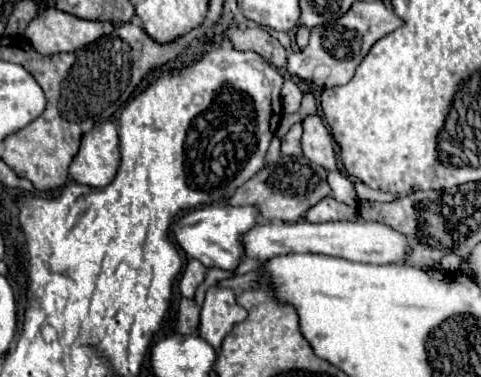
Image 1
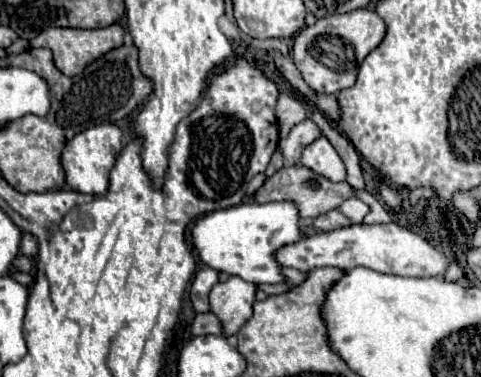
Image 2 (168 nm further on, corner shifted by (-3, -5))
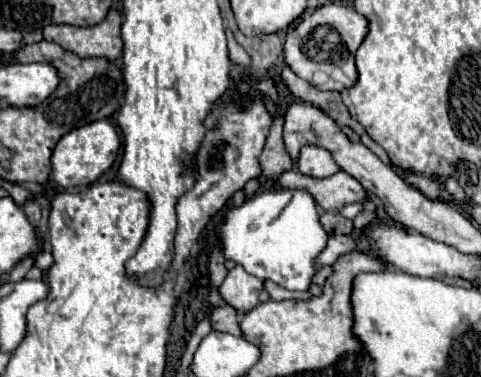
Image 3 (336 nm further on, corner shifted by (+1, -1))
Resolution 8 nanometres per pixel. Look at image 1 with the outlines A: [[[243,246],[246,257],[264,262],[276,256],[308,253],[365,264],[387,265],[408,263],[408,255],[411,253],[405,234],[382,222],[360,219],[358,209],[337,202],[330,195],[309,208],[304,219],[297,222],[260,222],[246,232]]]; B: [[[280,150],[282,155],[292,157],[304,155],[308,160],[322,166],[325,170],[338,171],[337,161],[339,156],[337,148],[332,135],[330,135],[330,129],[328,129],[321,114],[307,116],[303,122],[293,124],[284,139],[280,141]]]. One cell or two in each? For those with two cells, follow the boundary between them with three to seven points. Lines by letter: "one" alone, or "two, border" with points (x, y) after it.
A: two, border (358, 218), (354, 220), (322, 222), (311, 222), (306, 218), (304, 219)
B: two, border (302, 122), (300, 139), (302, 154)

